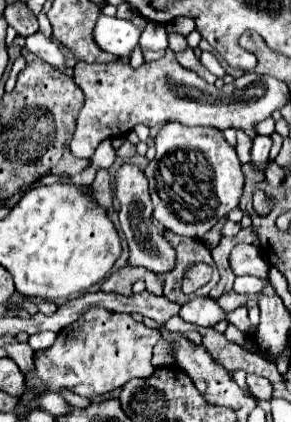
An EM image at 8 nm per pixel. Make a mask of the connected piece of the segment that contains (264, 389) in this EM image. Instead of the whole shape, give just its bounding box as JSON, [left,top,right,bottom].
[246,375,272,399]

